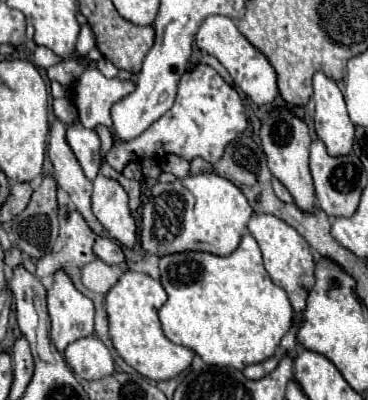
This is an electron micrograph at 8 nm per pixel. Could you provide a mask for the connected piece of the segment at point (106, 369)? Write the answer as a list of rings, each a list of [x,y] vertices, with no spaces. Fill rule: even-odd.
[[[87,336],[73,342],[65,350],[65,360],[83,380],[101,380],[113,374],[111,352],[97,336]]]

